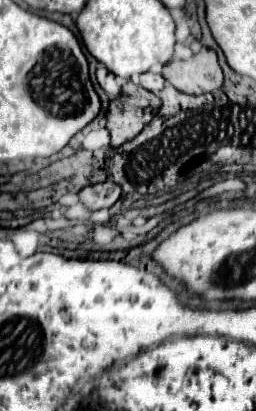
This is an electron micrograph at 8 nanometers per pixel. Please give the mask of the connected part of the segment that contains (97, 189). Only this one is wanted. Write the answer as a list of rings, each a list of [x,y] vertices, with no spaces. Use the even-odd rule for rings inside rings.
[[[102,182],[102,184],[92,184],[86,186],[80,192],[80,200],[90,208],[90,210],[98,210],[98,208],[110,208],[112,204],[118,202],[122,190],[118,184],[114,182]]]

